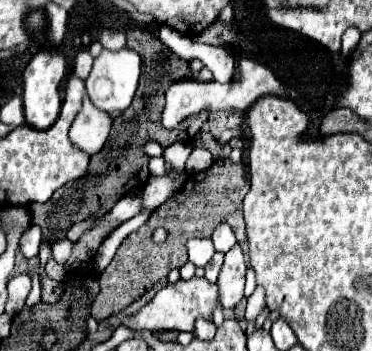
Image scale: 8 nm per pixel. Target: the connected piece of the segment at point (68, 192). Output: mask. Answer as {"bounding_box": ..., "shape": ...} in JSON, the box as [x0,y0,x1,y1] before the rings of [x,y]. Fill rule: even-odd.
{"bounding_box":[29,29,207,243],"shape":[[[143,29],[127,31],[127,47],[137,51],[141,57],[149,57],[149,61],[153,65],[151,65],[151,69],[143,69],[137,93],[133,97],[133,105],[129,105],[129,109],[125,109],[125,113],[113,121],[113,127],[111,127],[109,139],[105,143],[105,149],[95,155],[95,163],[93,163],[93,169],[91,169],[91,175],[95,177],[95,183],[77,181],[77,183],[63,185],[61,189],[57,189],[53,193],[53,197],[49,201],[29,205],[31,223],[41,227],[43,241],[47,241],[47,243],[61,241],[61,233],[71,229],[75,223],[87,221],[95,215],[101,215],[101,213],[109,211],[121,197],[125,197],[129,193],[137,193],[141,189],[141,179],[139,179],[141,169],[143,169],[143,187],[145,187],[145,183],[149,179],[149,169],[147,169],[149,157],[141,151],[141,145],[143,145],[145,139],[155,139],[165,147],[175,143],[175,141],[181,141],[181,139],[191,143],[193,137],[199,133],[201,125],[207,121],[207,111],[201,111],[201,113],[189,115],[175,129],[165,129],[161,125],[161,113],[163,113],[163,107],[165,107],[165,91],[167,91],[169,83],[191,77],[189,61],[177,57],[173,51],[169,51],[159,41],[159,37],[155,33],[147,33]],[[157,61],[161,61],[163,69],[157,69]]]}

